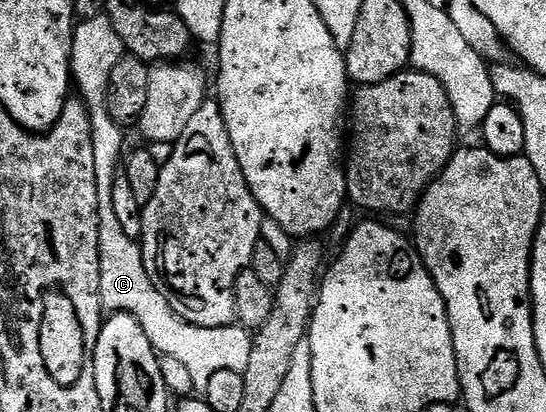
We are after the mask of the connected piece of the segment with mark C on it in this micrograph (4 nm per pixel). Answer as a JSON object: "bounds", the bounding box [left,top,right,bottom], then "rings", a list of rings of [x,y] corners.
{"bounds":[71,16,252,392],"rings":[[[100,16],[98,18],[84,18],[74,27],[71,35],[71,76],[74,89],[78,97],[83,99],[89,108],[89,116],[93,124],[93,164],[97,164],[97,192],[99,193],[99,255],[101,256],[101,300],[103,309],[107,312],[128,314],[141,324],[145,336],[149,336],[149,344],[162,356],[173,356],[185,367],[193,379],[196,391],[206,392],[209,388],[209,380],[217,372],[233,372],[243,374],[245,368],[249,368],[249,352],[251,351],[252,335],[243,326],[232,324],[221,328],[201,328],[197,324],[189,324],[173,308],[169,308],[169,302],[153,284],[149,272],[145,268],[143,259],[143,247],[136,239],[125,236],[121,229],[121,223],[113,213],[113,184],[115,178],[121,174],[121,159],[124,157],[123,134],[124,127],[119,126],[109,116],[109,76],[113,76],[113,68],[125,56],[121,36],[117,36],[117,28],[113,28],[110,18]]]}

